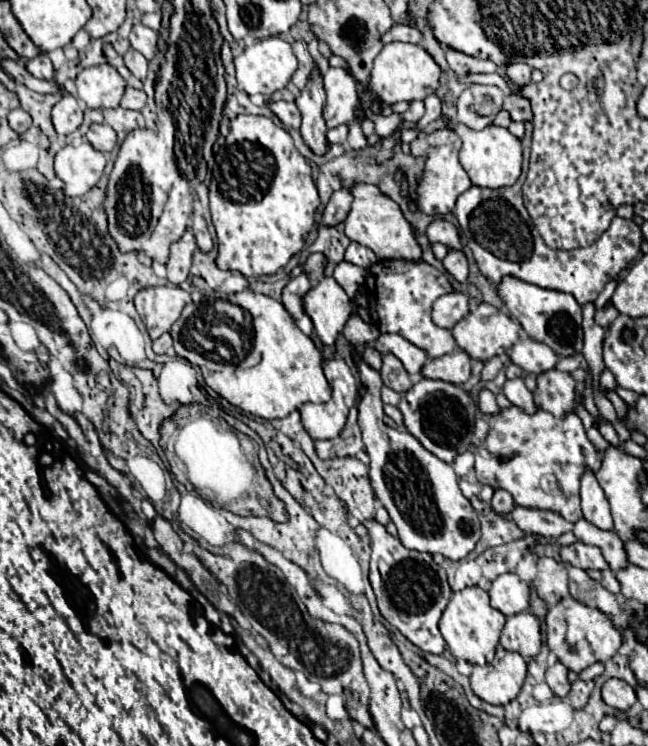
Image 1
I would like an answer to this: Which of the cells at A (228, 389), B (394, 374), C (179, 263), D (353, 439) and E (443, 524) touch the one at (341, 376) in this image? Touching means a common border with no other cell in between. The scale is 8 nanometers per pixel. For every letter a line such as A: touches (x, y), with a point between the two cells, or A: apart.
A: touches (329, 385)
B: apart
C: apart
D: touches (341, 430)
E: touches (359, 388)

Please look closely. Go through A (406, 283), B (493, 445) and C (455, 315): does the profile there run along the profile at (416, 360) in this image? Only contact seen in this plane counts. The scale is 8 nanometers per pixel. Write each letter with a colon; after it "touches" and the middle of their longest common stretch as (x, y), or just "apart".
A: touches (408, 341)
B: apart
C: apart

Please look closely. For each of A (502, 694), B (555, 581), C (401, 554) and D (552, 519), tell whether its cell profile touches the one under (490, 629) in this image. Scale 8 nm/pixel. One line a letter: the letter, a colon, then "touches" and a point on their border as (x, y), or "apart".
A: touches (493, 656)
B: apart
C: touches (439, 620)
D: apart

